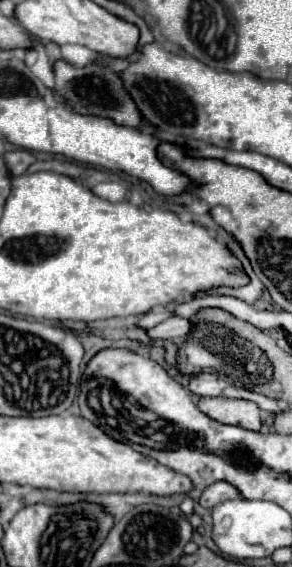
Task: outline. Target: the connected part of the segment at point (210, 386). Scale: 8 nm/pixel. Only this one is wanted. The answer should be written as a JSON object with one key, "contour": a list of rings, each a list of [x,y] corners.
{"contour":[[[193,376],[189,380],[187,388],[189,388],[189,392],[193,392],[197,396],[223,396],[219,382],[211,376]]]}

